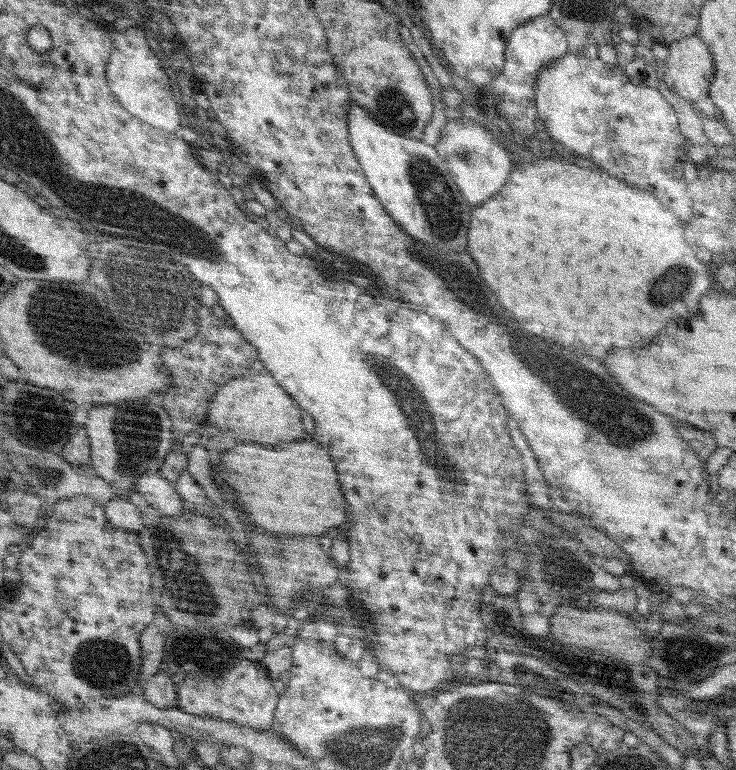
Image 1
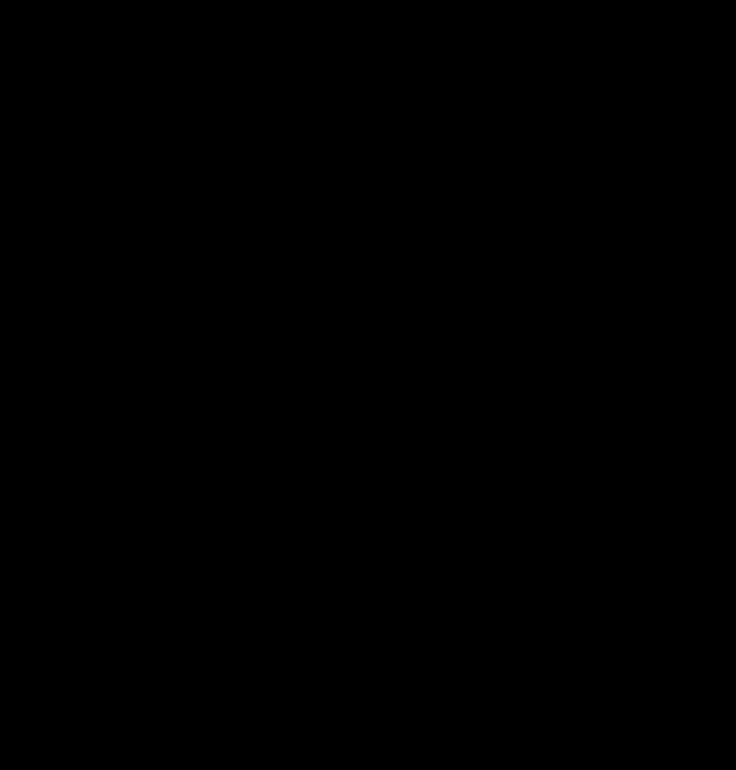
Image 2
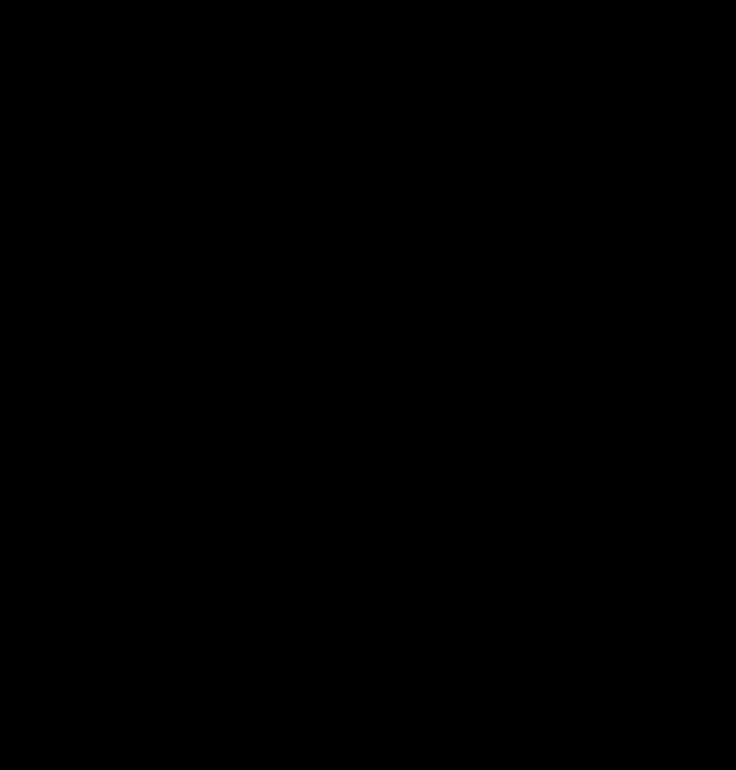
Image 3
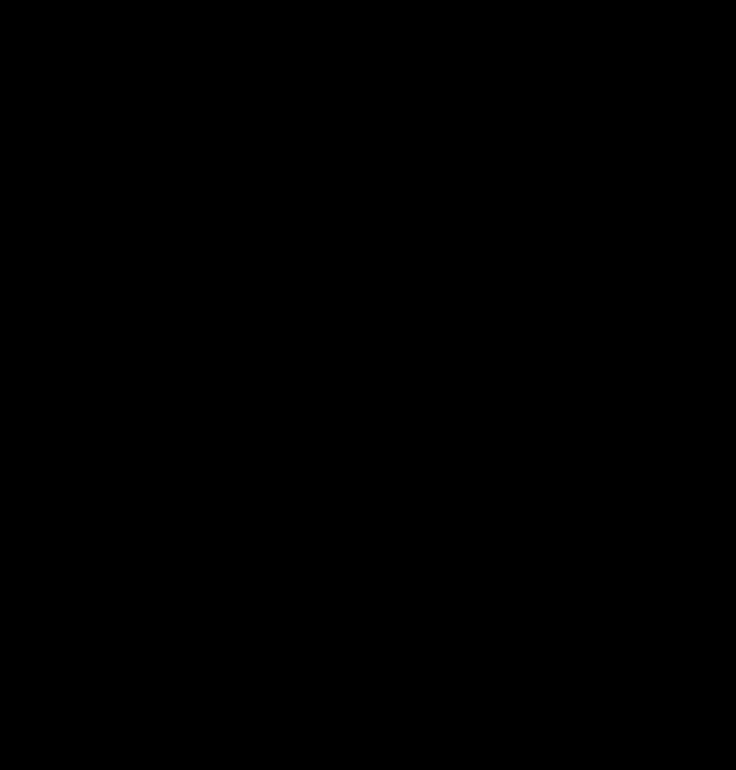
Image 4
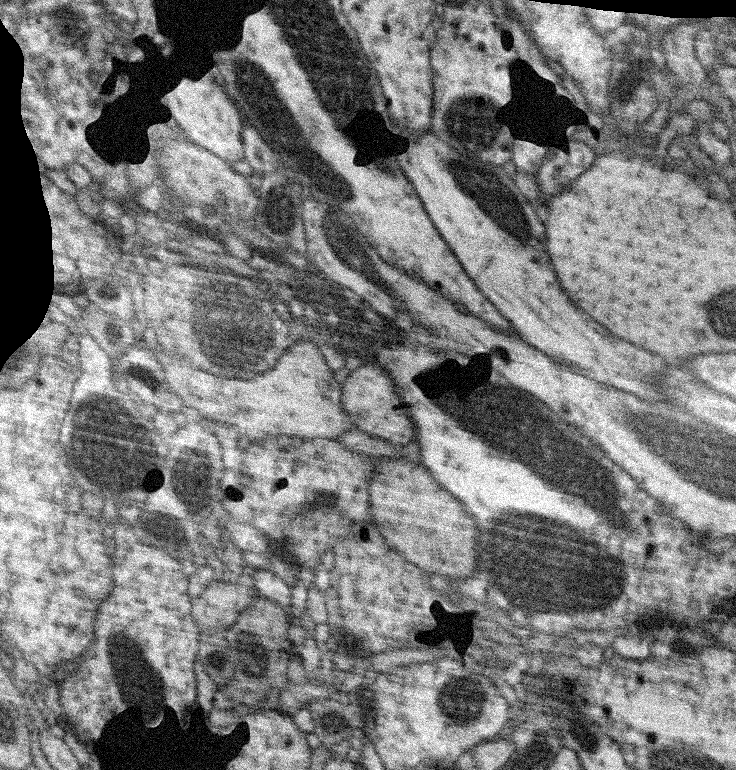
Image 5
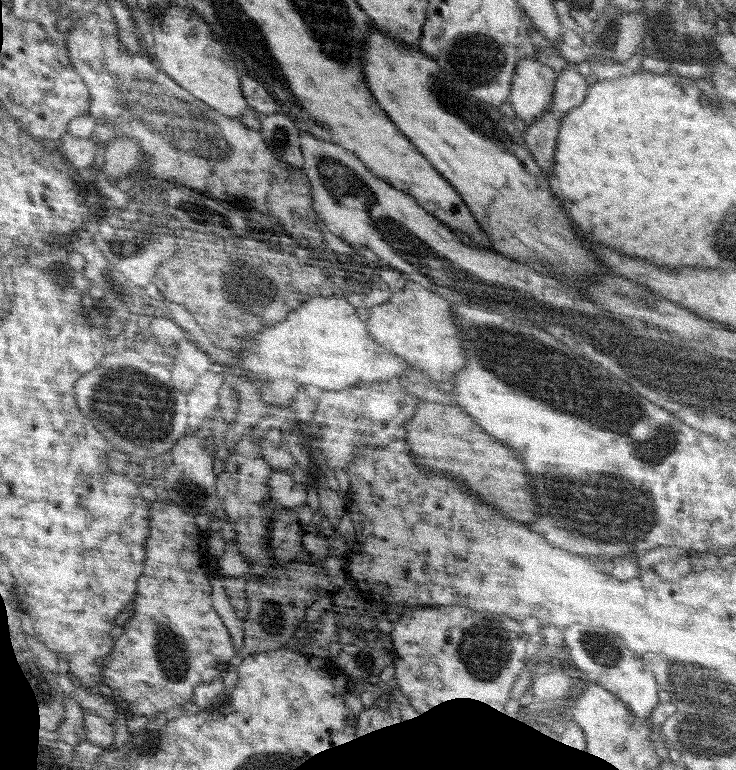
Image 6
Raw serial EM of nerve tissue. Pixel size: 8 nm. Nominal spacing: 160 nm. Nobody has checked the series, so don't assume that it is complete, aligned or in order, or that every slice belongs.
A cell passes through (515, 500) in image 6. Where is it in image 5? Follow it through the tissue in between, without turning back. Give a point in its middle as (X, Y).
(436, 532)

